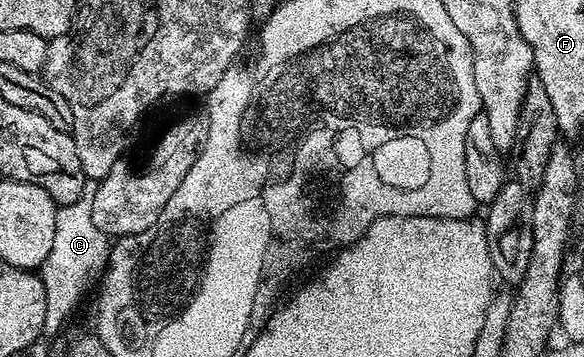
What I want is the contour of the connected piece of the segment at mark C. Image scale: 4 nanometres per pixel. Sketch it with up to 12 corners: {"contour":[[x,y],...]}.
{"contour":[[99,181],[60,206],[52,250],[40,266],[46,338],[55,336],[110,238],[92,221]]}

